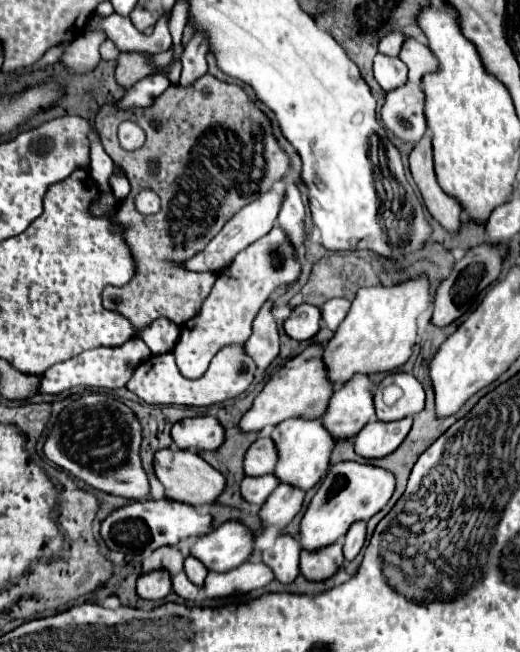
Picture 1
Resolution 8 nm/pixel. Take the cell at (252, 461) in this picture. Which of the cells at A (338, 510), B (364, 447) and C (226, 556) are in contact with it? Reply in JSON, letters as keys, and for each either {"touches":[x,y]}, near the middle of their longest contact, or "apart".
{"A":"apart","B":"apart","C":"apart"}

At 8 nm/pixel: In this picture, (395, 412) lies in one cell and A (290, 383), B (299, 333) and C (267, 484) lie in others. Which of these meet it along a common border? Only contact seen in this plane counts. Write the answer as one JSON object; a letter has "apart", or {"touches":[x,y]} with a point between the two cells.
{"A":"apart","B":"apart","C":"apart"}

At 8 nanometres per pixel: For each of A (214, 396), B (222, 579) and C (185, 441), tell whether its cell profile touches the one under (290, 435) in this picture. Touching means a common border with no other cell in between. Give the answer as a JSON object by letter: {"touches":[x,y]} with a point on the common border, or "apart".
{"A":"apart","B":"apart","C":"apart"}

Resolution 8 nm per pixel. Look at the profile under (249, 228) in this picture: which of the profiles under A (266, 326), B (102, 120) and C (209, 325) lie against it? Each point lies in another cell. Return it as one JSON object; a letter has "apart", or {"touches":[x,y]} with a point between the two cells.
{"A":"apart","B":{"touches":[217,234]},"C":{"touches":[246,247]}}

